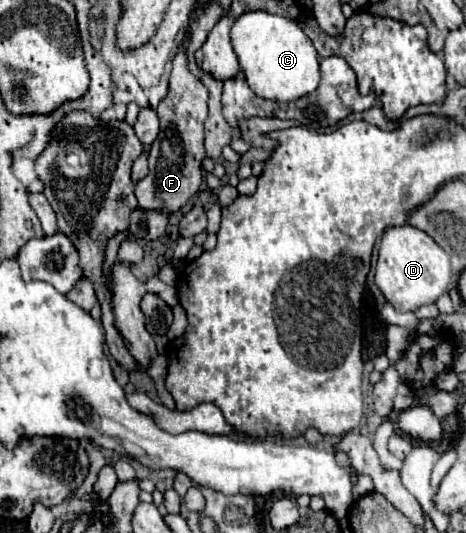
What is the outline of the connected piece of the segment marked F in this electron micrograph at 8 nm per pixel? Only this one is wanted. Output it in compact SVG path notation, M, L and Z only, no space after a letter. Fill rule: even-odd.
M183 49L173 57L169 75L169 95L157 107L161 131L149 149L149 175L135 185L139 209L155 209L161 213L179 211L201 185L201 161L205 159L203 147L203 121L207 117L207 89L189 73L187 55Z

